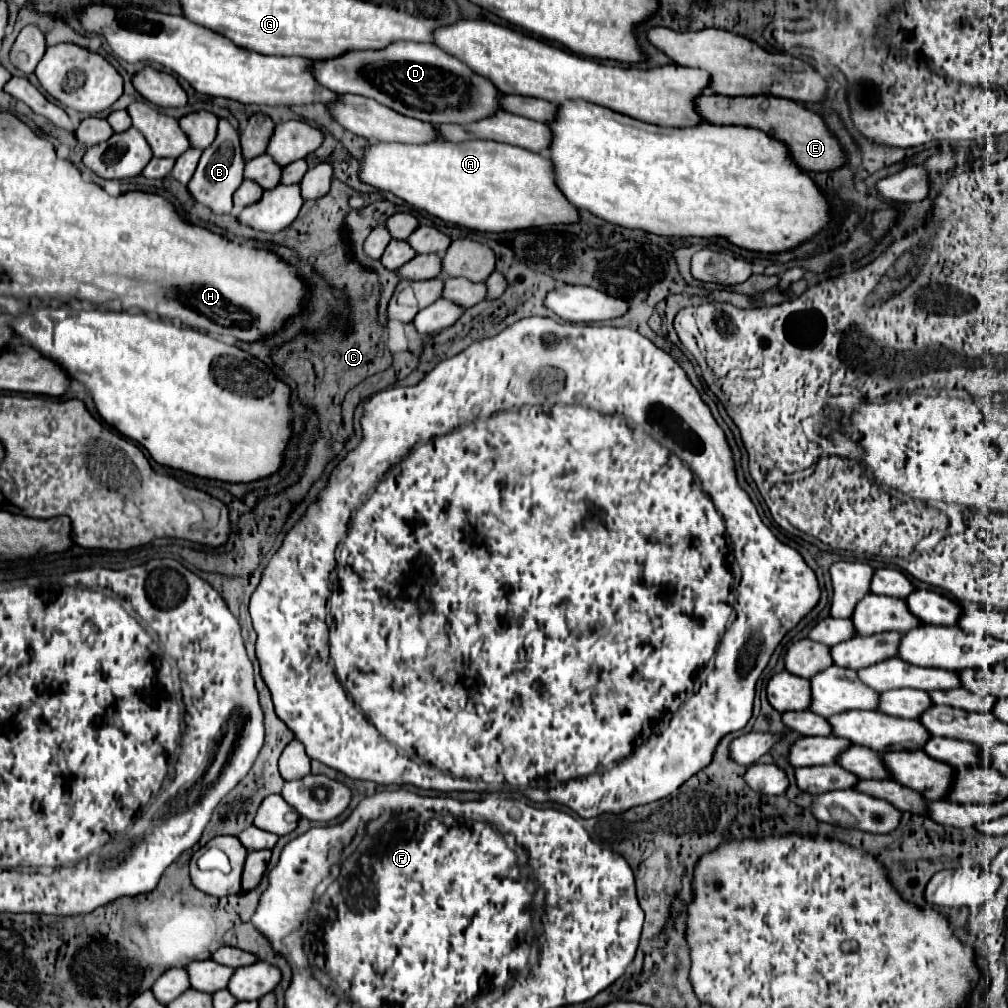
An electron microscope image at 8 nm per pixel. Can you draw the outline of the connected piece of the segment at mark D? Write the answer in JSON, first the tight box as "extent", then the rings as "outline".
{"extent":[313,42,501,124],"outline":[[[395,42],[383,50],[349,52],[333,60],[315,62],[313,74],[321,86],[337,94],[369,96],[399,114],[429,124],[469,124],[501,112],[501,92],[495,84],[477,72],[473,74],[465,62],[435,44]]]}

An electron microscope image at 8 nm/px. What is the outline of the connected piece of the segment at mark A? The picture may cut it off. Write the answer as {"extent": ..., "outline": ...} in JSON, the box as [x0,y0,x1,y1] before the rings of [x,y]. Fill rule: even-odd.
{"extent":[361,140,579,232],"outline":[[[473,140],[463,144],[433,142],[433,144],[389,144],[371,142],[361,162],[361,180],[383,190],[393,192],[411,206],[427,210],[445,222],[459,224],[479,232],[511,232],[539,228],[547,224],[577,224],[579,210],[565,198],[555,184],[555,166],[549,158],[511,144],[497,144],[489,140]]]}

